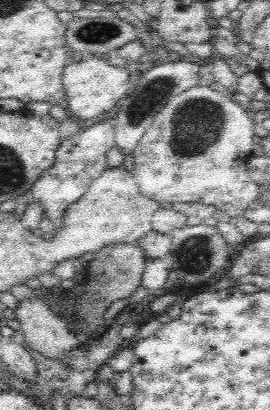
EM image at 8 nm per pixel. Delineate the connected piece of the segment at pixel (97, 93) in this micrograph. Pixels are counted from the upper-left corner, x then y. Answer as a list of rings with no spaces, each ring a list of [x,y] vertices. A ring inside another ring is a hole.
[[[99,56],[83,57],[79,62],[71,62],[63,69],[63,86],[65,99],[69,104],[69,116],[79,123],[88,124],[101,118],[101,115],[111,115],[121,99],[129,94],[133,86],[129,82],[129,70],[126,66],[119,67],[107,62],[107,58]]]

